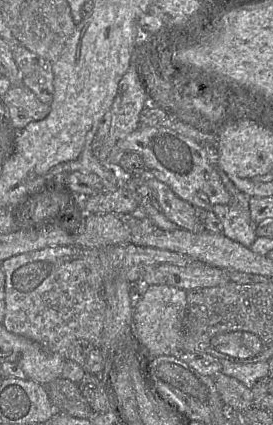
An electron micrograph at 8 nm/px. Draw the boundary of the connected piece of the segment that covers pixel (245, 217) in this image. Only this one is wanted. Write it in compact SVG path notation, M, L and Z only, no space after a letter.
M219 166L215 169L231 199L226 205L215 205L212 211L220 219L223 226L222 233L226 237L250 248L257 238L257 224L252 221L250 216L250 197L240 191Z

